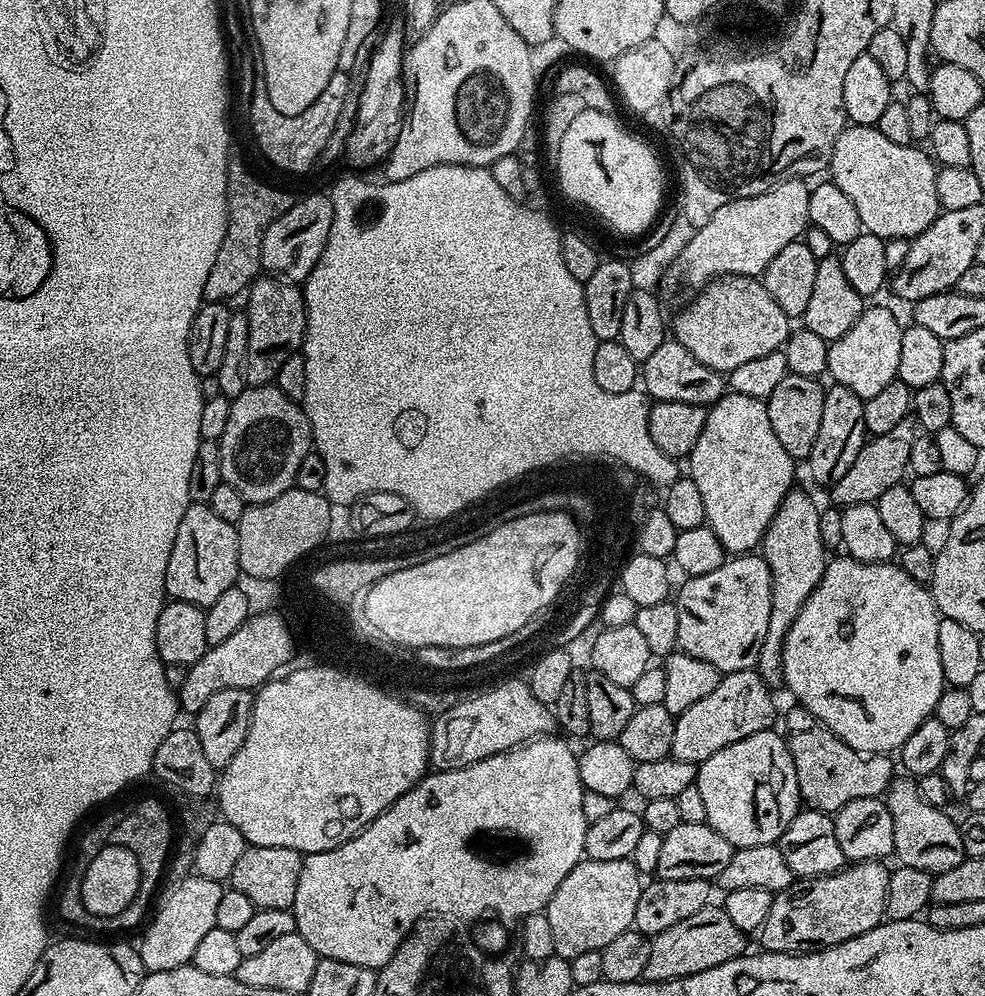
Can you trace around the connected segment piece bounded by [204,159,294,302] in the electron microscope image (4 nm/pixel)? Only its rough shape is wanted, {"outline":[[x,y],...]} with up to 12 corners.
{"outline":[[228,165],[226,238],[204,299],[261,275],[262,238],[294,196]]}

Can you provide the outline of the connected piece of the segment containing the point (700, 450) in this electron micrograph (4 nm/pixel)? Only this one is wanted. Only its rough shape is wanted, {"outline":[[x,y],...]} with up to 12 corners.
{"outline":[[725,391],[687,471],[728,554],[763,541],[797,468],[767,403]]}

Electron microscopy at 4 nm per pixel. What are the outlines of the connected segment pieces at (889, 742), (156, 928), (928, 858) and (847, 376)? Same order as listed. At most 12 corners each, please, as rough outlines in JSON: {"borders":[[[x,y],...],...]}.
{"borders":[[[825,565],[782,646],[799,707],[895,753],[946,685],[931,591]],[[191,874],[147,921],[145,973],[191,965],[225,885]],[[893,779],[884,801],[901,867],[933,874],[966,859],[959,825]],[[865,307],[827,375],[863,401],[897,379],[904,328]]]}

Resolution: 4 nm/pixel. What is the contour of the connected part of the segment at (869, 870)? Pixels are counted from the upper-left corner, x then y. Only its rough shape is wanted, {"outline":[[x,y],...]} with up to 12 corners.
{"outline":[[887,863],[775,893],[765,952],[829,948],[885,919]]}

